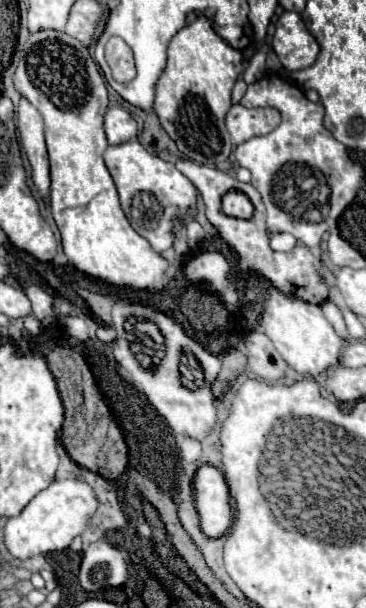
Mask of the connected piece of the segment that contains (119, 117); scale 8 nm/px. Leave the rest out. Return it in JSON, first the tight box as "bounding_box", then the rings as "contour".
{"bounding_box":[104,105,138,145],"contour":[[[116,105],[116,107],[108,107],[108,111],[106,111],[104,131],[106,131],[110,145],[120,145],[138,135],[138,125],[128,111],[124,111],[122,107]]]}

